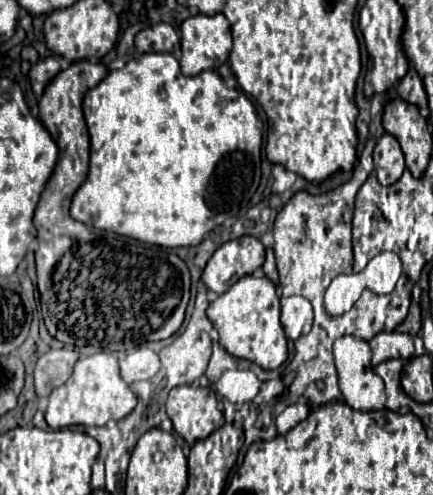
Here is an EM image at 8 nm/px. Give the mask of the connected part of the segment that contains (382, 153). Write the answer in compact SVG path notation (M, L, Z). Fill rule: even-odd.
M384 134L374 148L374 170L382 186L392 186L404 172L404 154L392 134Z

